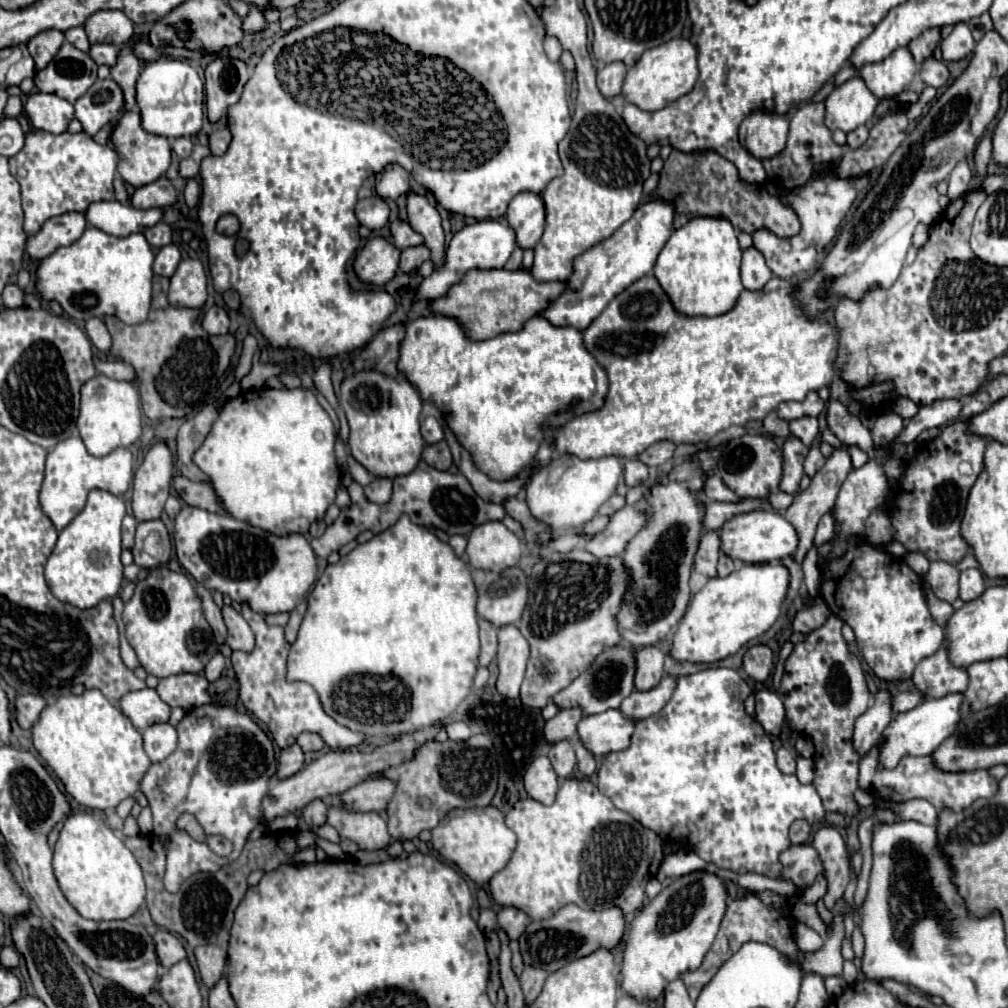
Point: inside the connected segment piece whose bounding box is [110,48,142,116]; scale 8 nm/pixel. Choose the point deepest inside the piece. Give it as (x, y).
(127, 68)

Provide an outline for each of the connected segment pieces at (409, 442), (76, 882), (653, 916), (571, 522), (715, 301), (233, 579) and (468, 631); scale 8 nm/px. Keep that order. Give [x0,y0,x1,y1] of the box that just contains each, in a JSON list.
[[340,370,424,478],[54,812,146,920],[622,872,726,1002],[526,454,622,530],[654,218,744,316],[174,506,316,614],[288,516,480,736]]

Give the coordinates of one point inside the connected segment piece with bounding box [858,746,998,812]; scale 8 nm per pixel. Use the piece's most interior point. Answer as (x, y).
(914, 777)

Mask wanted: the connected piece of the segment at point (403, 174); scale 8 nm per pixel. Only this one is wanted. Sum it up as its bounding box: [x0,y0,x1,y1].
[376,164,410,200]

